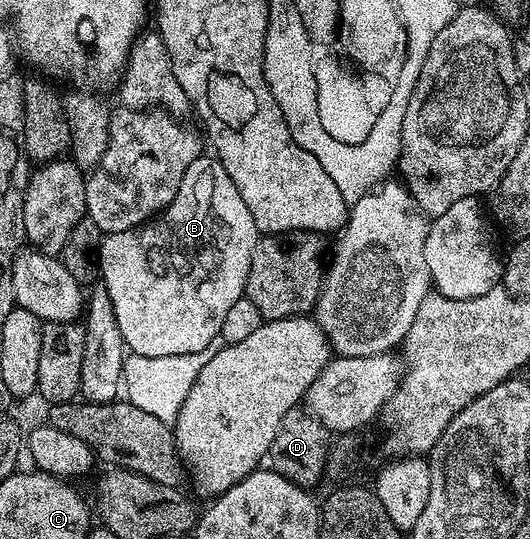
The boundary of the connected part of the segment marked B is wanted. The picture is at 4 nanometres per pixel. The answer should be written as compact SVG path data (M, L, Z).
M216 156L197 158L195 164L191 164L191 168L187 168L187 172L183 172L183 184L179 184L179 192L175 196L175 200L171 200L169 207L152 220L142 222L133 230L104 235L97 251L99 278L100 281L105 281L102 282L103 288L111 296L111 304L115 308L115 320L119 324L119 332L123 336L126 347L134 354L152 358L155 356L183 356L209 350L214 345L212 342L218 341L227 311L233 307L235 300L245 297L247 272L251 268L251 256L255 252L258 237L257 225L247 204L243 204L243 196L239 196L239 188L235 188L231 176L227 176L227 168L223 168L223 164Z

